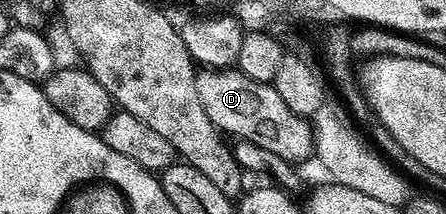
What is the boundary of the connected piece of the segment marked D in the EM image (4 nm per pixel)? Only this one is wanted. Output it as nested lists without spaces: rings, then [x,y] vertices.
[[[204,68],[196,75],[196,87],[206,116],[210,116],[212,123],[225,135],[233,134],[233,139],[258,144],[258,148],[267,148],[274,156],[282,156],[282,160],[293,164],[300,164],[307,154],[313,153],[314,130],[309,119],[290,112],[282,96],[278,96],[275,85],[250,80],[250,76],[236,68]]]

